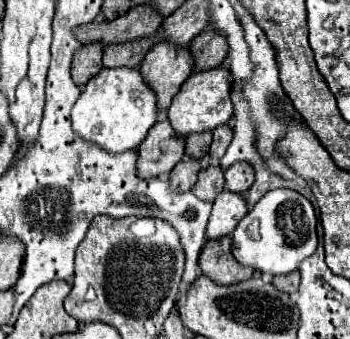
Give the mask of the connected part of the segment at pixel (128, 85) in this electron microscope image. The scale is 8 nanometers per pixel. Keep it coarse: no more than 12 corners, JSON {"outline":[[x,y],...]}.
{"outline":[[103,67],[73,131],[109,153],[135,149],[159,115],[139,69]]}

